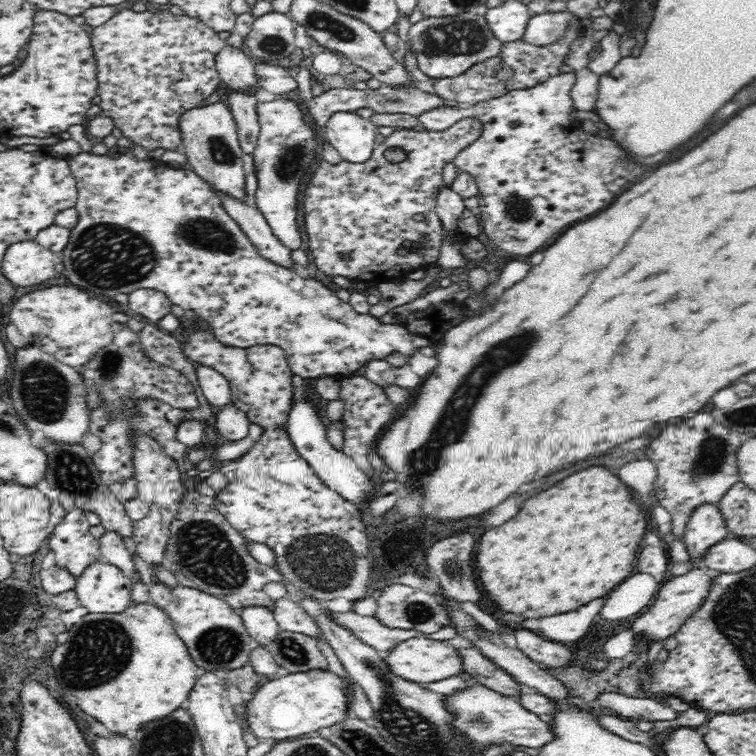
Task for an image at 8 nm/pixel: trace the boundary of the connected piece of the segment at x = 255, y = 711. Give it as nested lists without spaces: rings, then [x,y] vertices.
[[[328,667],[288,673],[275,680],[264,679],[254,691],[254,697],[246,702],[246,719],[250,723],[250,730],[258,738],[268,737],[283,741],[287,738],[298,739],[302,735],[317,734],[320,728],[334,726],[353,716],[348,707],[355,686],[350,679],[342,678]]]

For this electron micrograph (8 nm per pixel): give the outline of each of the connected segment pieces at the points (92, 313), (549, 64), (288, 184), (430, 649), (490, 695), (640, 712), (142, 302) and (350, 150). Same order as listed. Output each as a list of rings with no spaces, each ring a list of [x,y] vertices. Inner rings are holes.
[[[52,286],[34,290],[13,300],[10,320],[28,345],[42,349],[56,360],[79,369],[96,352],[112,343],[114,310],[74,286]]]
[[[579,19],[568,26],[566,36],[564,36],[562,40],[558,40],[556,44],[550,44],[550,46],[528,44],[523,39],[503,43],[500,52],[502,64],[515,69],[515,82],[506,86],[509,90],[524,90],[525,88],[532,88],[538,84],[543,84],[546,80],[552,79],[552,76],[561,74],[560,66],[564,65],[566,53],[574,52],[574,42],[578,40],[578,37],[581,35],[582,24]]]
[[[292,95],[274,102],[262,102],[257,107],[259,138],[252,153],[258,188],[254,194],[255,207],[264,215],[276,238],[291,250],[302,248],[303,237],[298,233],[296,215],[298,210],[298,184],[310,172],[308,166],[314,162],[316,130],[306,126],[302,114],[292,100]]]
[[[412,637],[398,643],[398,646],[395,646],[388,654],[386,661],[397,676],[424,686],[450,676],[457,676],[463,671],[460,651],[450,645],[448,640],[434,640],[425,637]]]
[[[479,683],[470,689],[448,696],[446,707],[456,715],[454,725],[460,733],[468,735],[470,749],[474,749],[476,753],[490,743],[512,743],[541,750],[556,738],[552,724],[544,722],[537,714],[524,708],[518,699],[502,696]]]
[[[602,692],[596,695],[595,699],[610,712],[633,720],[672,720],[678,713],[664,702],[647,695],[630,697],[616,692]]]
[[[138,289],[129,294],[128,308],[152,322],[159,322],[166,314],[170,314],[173,304],[160,291]]]
[[[356,111],[332,114],[322,131],[341,158],[353,163],[368,160],[376,146],[377,127]]]

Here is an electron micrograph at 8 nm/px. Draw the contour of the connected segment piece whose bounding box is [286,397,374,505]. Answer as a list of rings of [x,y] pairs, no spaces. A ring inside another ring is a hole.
[[[303,397],[297,400],[288,416],[288,435],[302,458],[306,459],[313,468],[316,476],[333,491],[340,493],[344,498],[351,500],[356,505],[372,494],[372,484],[368,475],[364,473],[353,461],[350,455],[343,450],[335,449],[326,437],[326,426],[320,416],[320,401],[317,398]]]

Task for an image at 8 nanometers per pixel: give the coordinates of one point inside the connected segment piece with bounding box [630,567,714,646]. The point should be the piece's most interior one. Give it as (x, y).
(681, 596)

